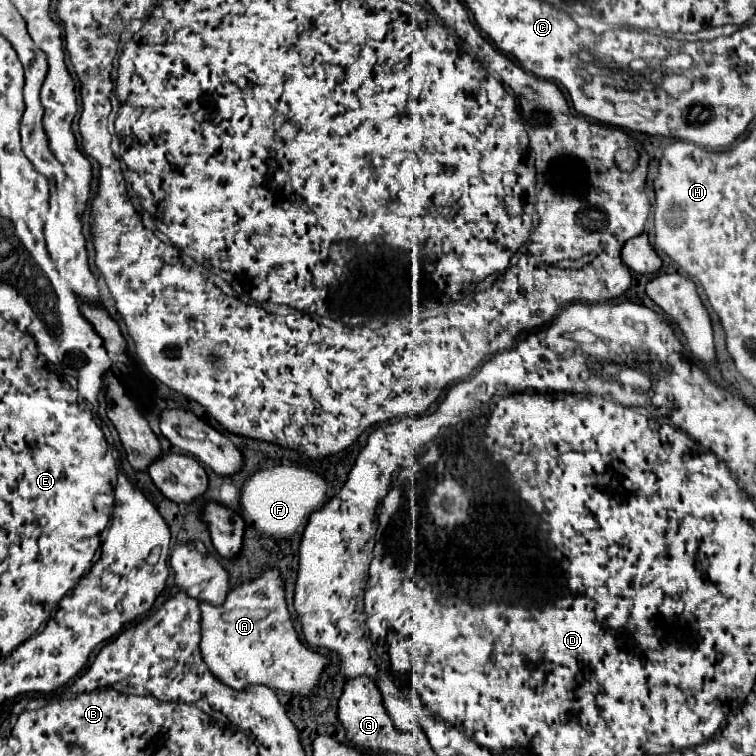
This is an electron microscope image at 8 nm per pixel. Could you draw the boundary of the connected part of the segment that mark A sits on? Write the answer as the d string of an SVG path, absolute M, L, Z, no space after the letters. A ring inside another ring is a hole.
M265 570L253 582L243 582L239 588L233 588L227 594L223 606L211 606L201 602L201 654L205 664L211 668L215 678L225 682L231 688L245 688L249 684L265 684L269 688L293 694L309 694L323 672L327 658L305 648L297 632L293 630L293 622L283 596L283 580L277 570Z

